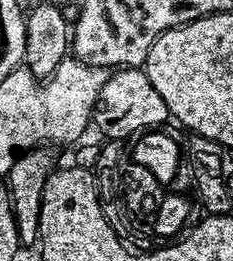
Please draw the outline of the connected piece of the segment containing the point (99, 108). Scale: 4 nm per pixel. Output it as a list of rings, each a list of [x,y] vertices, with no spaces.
[[[122,67],[113,70],[102,85],[96,108],[92,110],[94,127],[97,127],[104,137],[121,141],[131,140],[137,133],[159,128],[164,125],[160,123],[169,122],[169,119],[166,101],[158,97],[158,89],[150,85],[150,77],[139,67]]]

